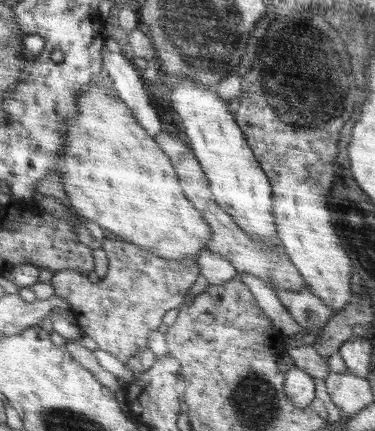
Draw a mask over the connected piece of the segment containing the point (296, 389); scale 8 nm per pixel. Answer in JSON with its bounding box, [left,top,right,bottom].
[284,366,316,408]

